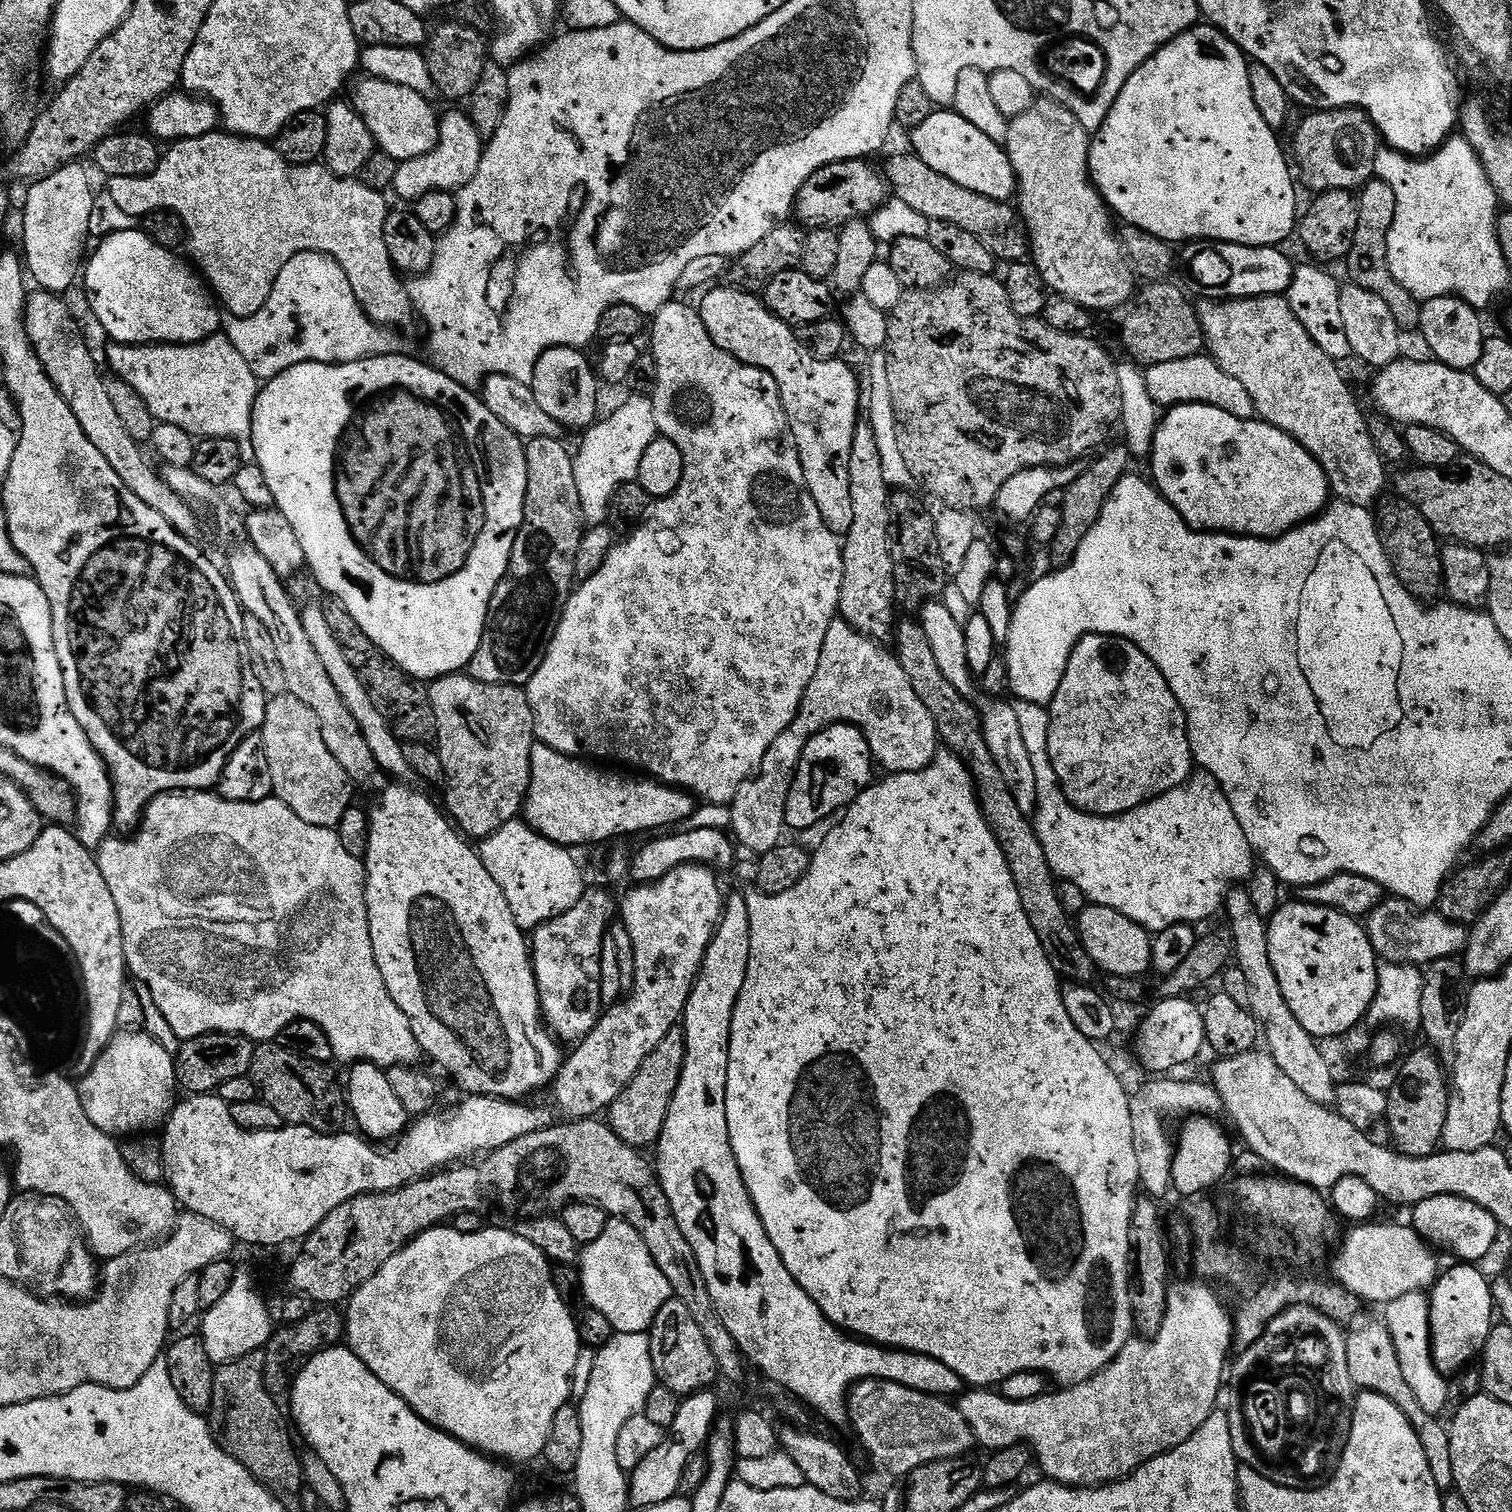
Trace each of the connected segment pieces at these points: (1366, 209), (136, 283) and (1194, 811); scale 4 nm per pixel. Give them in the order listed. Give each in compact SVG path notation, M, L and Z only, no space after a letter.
M1373 178L1359 189L1358 203L1360 206L1358 230L1354 234L1352 249L1348 251L1346 257L1347 279L1353 284L1362 286L1362 290L1370 290L1370 294L1378 294L1378 298L1382 298L1382 302L1386 302L1390 314L1394 314L1394 322L1398 322L1400 329L1419 329L1421 301L1415 300L1396 281L1394 274L1390 274L1390 266L1388 265L1388 231L1394 222L1394 214L1396 213L1394 190L1390 190L1390 186L1385 180Z
M112 232L91 256L92 253L82 268L82 288L84 284L88 304L109 341L117 344L197 344L221 331L221 305L199 271L187 259L179 260L173 249L158 246L147 232Z
M1016 700L1012 709L1018 717L1018 727L1022 730L1022 739L1030 754L1030 763L1034 766L1034 786L1037 787L1034 823L1038 842L1042 842L1042 850L1046 854L1046 862L1053 876L1074 882L1074 886L1078 886L1078 890L1082 890L1084 897L1092 904L1118 910L1152 934L1175 924L1196 926L1199 920L1219 913L1230 886L1244 882L1240 880L1246 879L1252 867L1258 864L1252 843L1246 838L1226 794L1214 777L1193 774L1184 784L1120 816L1093 816L1091 812L1076 808L1065 798L1054 774L1048 745L1048 708L1042 704Z

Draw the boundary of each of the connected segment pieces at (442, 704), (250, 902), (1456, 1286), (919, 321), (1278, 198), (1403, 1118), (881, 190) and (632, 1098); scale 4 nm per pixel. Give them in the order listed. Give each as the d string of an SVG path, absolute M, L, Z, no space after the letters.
M467 674L442 676L439 680L431 681L427 689L436 719L434 747L442 758L443 803L447 815L455 821L465 837L479 842L506 826L506 822L517 819L524 806L530 786L530 754L533 744L537 743L534 714L527 691L514 684L478 682Z
M193 790L165 792L153 798L144 810L138 831L132 835L136 834L129 840L105 840L98 849L100 869L102 878L106 878L106 886L110 886L110 894L114 894L114 906L118 906L124 939L124 963L129 973L137 976L135 979L139 983L150 986L150 994L154 994L158 1010L162 1010L166 1022L170 1022L170 1027L181 1042L208 1036L212 1032L229 1032L235 1036L245 1036L253 1042L272 1042L288 1024L296 1020L309 1020L326 1030L333 1057L337 1061L345 1060L345 1065L363 1062L387 1070L421 1063L422 1053L414 1038L414 1030L410 1030L410 1022L406 1014L398 1010L394 998L390 998L390 990L386 990L386 982L382 982L378 962L374 962L364 893L363 859L346 851L346 846L342 846L342 838L338 838L335 830L302 822L302 818L298 818L290 806L275 798L262 802L230 802L212 790Z
M1456 1262L1449 1272L1441 1271L1430 1289L1428 1325L1432 1339L1434 1366L1445 1376L1463 1373L1486 1346L1494 1327L1494 1309L1489 1277L1479 1272L1472 1262Z
M965 272L949 279L938 288L908 290L898 302L898 306L888 316L888 381L890 382L890 402L894 402L894 418L898 430L898 450L906 461L913 481L921 484L943 507L957 508L963 512L975 513L976 508L995 505L998 490L1027 468L1061 468L1066 464L1080 461L1091 448L1099 449L1108 431L1120 419L1122 398L1118 390L1117 361L1108 357L1108 352L1100 344L1095 344L1091 335L1075 336L1062 330L1054 330L1043 319L1029 318L1014 314L1008 301L1003 283L995 280L995 275Z
M1200 22L1197 23L1195 28L1191 28L1189 32L1183 32L1181 36L1176 36L1170 43L1166 46L1162 46L1150 59L1145 62L1142 66L1138 66L1138 70L1134 70L1134 74L1130 74L1130 78L1126 82L1126 86L1122 86L1122 90L1118 94L1118 98L1114 102L1114 106L1108 111L1108 115L1104 117L1102 126L1097 130L1096 133L1091 137L1090 143L1088 145L1088 174L1092 178L1092 184L1100 192L1100 196L1103 198L1104 203L1108 205L1109 209L1117 217L1120 216L1124 219L1123 223L1125 225L1137 228L1138 230L1146 230L1146 234L1154 234L1154 238L1159 240L1166 240L1169 244L1173 246L1179 246L1183 240L1221 240L1224 244L1204 244L1199 248L1198 245L1192 244L1188 248L1188 252L1192 256L1196 256L1200 252L1200 257L1197 260L1188 260L1184 264L1184 272L1189 276L1190 279L1196 283L1196 288L1198 291L1204 295L1212 302L1223 302L1226 300L1253 300L1255 296L1284 296L1285 293L1293 287L1294 281L1292 281L1292 260L1284 252L1279 252L1276 248L1268 248L1271 244L1280 244L1288 235L1295 233L1298 228L1298 211L1296 212L1296 184L1297 181L1294 179L1293 169L1290 167L1289 157L1286 155L1284 157L1284 152L1280 149L1280 140L1278 137L1277 129L1266 126L1266 118L1262 118L1262 114L1258 114L1258 106L1254 106L1254 94L1250 90L1250 78L1248 77L1248 69L1250 67L1250 61L1244 52L1238 47L1238 45L1233 42L1229 36L1224 35L1219 28L1207 23Z
M1423 1047L1414 1049L1408 1057L1405 1055L1399 1061L1395 1069L1396 1081L1393 1082L1392 1088L1387 1089L1386 1121L1392 1135L1391 1147L1404 1156L1407 1152L1424 1152L1427 1156L1433 1155L1428 1148L1435 1153L1441 1147L1446 1126L1450 1080L1446 1075L1445 1065L1444 1068L1440 1065L1441 1057L1431 1047Z
M864 158L840 160L810 174L796 198L794 216L807 226L843 226L852 220L871 217L889 196L888 181L879 167L875 168L872 162Z
M674 1027L670 1034L666 1034L666 1038L662 1038L662 1042L658 1042L658 1046L654 1046L650 1058L646 1058L646 1062L638 1066L638 1074L630 1078L626 1090L622 1090L622 1094L606 1113L608 1127L614 1130L614 1134L622 1142L626 1142L631 1148L645 1150L648 1147L651 1149L659 1141L668 1107L678 1090L683 1065L684 1034L679 1027Z

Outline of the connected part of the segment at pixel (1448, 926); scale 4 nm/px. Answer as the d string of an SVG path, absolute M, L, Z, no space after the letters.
M1384 898L1366 917L1368 937L1377 957L1390 964L1427 966L1434 960L1446 960L1463 951L1469 929L1455 924L1435 910L1413 908L1402 898Z

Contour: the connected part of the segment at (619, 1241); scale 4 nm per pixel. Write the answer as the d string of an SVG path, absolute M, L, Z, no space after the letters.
M609 1219L602 1238L583 1245L578 1269L580 1291L583 1299L588 1299L587 1307L604 1315L616 1332L648 1332L658 1310L673 1299L670 1282L666 1282L666 1274L658 1270L650 1250L646 1250L646 1242L642 1242L638 1230L623 1220Z

